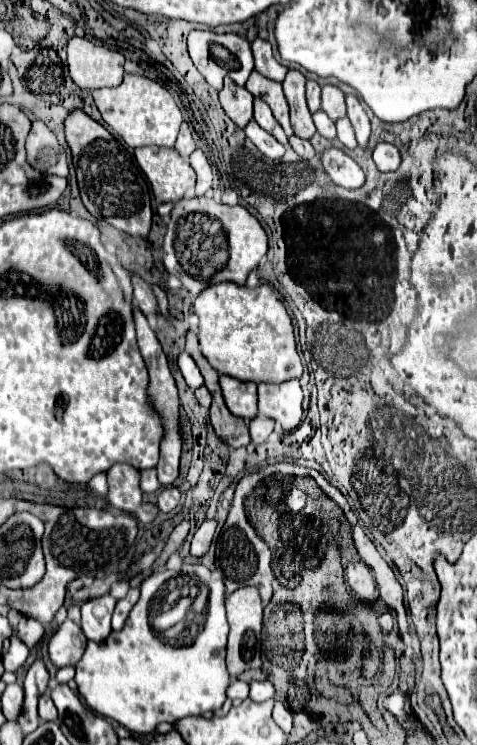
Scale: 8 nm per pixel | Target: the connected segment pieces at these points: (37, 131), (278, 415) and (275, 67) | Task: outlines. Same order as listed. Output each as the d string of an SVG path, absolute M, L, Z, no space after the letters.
M39 118L33 120L33 128L27 138L27 158L33 168L45 174L69 174L65 150L61 148L57 136Z
M297 378L273 384L259 384L259 414L273 418L283 430L293 430L301 422L303 392Z
M257 38L253 42L253 56L255 56L255 70L259 74L263 74L265 78L269 80L275 80L275 82L283 82L285 74L287 74L287 66L285 64L279 64L273 56L273 48L267 40L261 40Z

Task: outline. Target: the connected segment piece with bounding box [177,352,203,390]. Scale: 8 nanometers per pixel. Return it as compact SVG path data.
M181 352L177 364L179 364L179 370L181 370L181 374L183 374L187 386L189 386L191 390L197 390L197 388L203 384L203 376L201 376L201 372L199 372L195 360L193 360L187 352Z

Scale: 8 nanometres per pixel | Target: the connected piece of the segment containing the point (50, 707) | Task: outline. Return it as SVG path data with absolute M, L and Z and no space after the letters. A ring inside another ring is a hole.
M43 694L41 700L39 700L39 718L43 722L49 722L49 720L57 718L57 708L55 708L53 700L49 698L49 694Z

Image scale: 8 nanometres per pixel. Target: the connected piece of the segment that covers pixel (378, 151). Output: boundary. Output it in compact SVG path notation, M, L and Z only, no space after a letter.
M377 144L373 150L373 162L381 172L391 172L399 166L399 150L393 144Z

